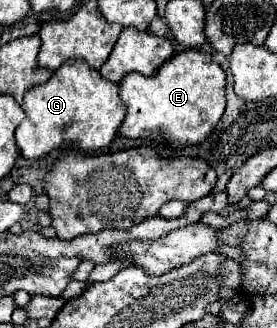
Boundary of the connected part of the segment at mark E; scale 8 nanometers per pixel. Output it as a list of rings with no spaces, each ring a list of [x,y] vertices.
[[[186,49],[170,57],[164,67],[146,77],[140,73],[128,73],[118,83],[120,97],[126,105],[126,117],[120,125],[124,137],[142,137],[164,149],[182,149],[184,145],[202,143],[212,127],[220,121],[224,99],[224,69],[212,61],[210,53]]]

